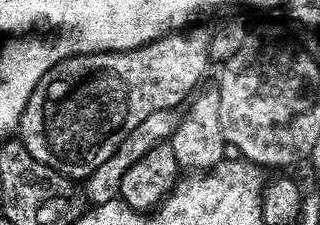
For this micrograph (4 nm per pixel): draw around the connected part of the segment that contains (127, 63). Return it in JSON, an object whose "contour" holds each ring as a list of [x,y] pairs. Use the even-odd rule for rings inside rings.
{"contour":[[[190,25],[180,31],[172,31],[135,49],[92,51],[89,55],[67,57],[47,69],[47,73],[39,77],[39,85],[35,85],[23,109],[19,138],[27,153],[31,153],[35,161],[43,161],[43,165],[74,181],[86,180],[115,153],[131,129],[138,128],[151,113],[180,108],[202,86],[201,78],[205,70],[211,67],[211,31],[208,26],[197,26]]]}

